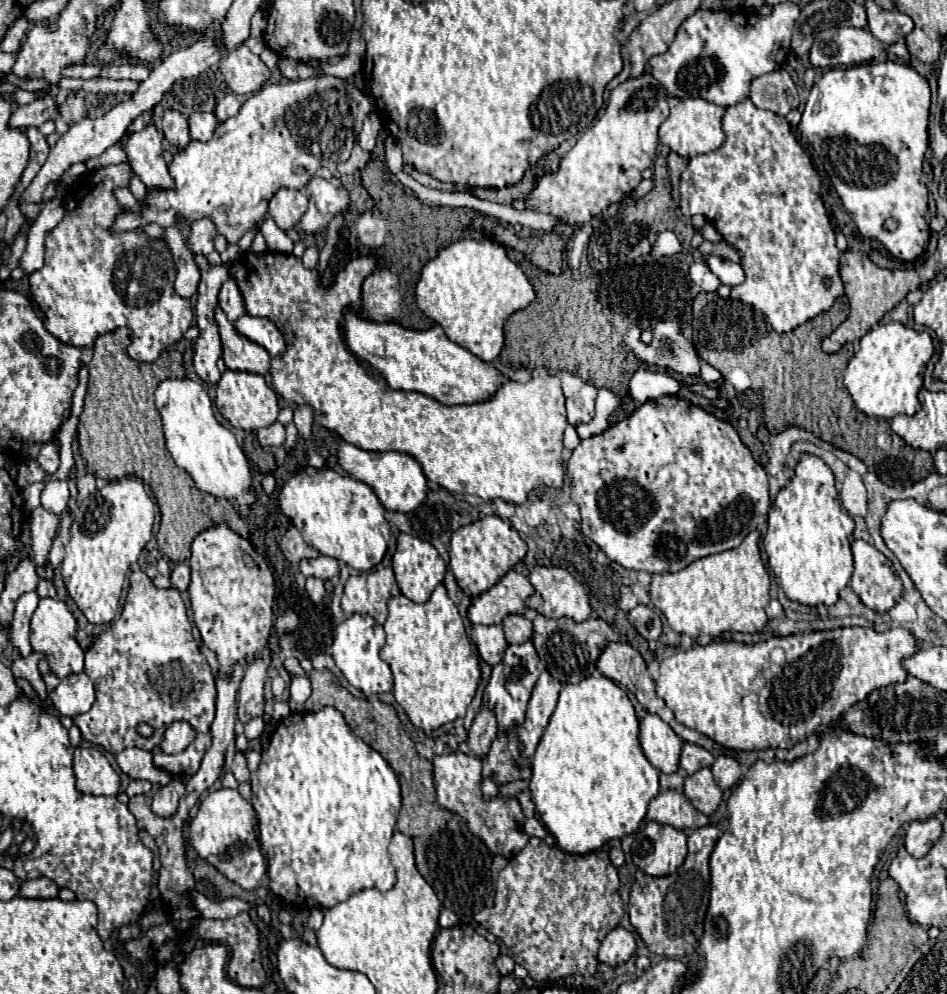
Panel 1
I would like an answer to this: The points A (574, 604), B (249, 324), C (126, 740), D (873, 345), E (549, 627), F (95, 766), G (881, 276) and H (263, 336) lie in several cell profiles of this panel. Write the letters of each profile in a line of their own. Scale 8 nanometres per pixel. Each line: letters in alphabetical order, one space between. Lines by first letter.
A
B H
C
D
E
F
G

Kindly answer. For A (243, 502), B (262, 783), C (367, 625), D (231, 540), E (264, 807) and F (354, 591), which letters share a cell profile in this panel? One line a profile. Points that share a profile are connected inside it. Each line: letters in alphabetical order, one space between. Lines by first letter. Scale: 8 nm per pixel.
A
B E
C
D
F

